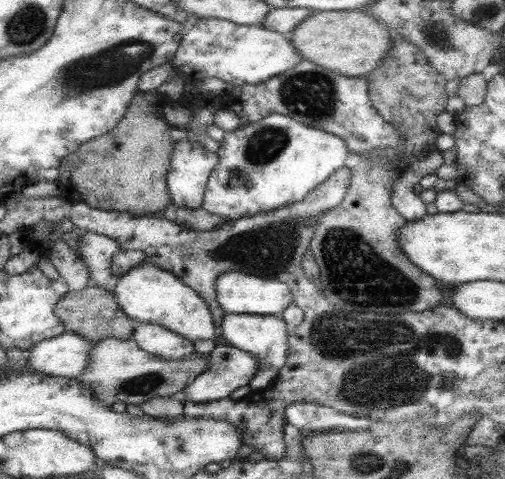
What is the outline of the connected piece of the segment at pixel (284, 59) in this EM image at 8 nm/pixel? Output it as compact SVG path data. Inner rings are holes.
M198 18L183 32L172 65L187 65L199 79L217 77L221 81L235 85L259 85L268 79L289 71L302 61L301 56L290 43L288 36L264 28L261 25L239 25L223 19Z

